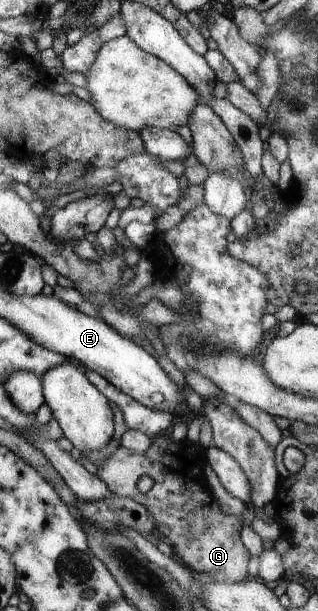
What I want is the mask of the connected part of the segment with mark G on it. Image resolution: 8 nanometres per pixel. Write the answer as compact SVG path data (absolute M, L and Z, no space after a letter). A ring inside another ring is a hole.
M170 432L154 436L151 440L144 453L120 445L96 475L107 483L113 494L132 498L152 514L155 528L170 541L175 557L192 573L215 582L241 582L248 578L250 553L240 541L242 515L224 514L219 508L220 504L202 475L202 465L207 460L202 447L193 446L188 439L175 441ZM142 475L154 479L154 485L147 493L140 492L136 486Z

